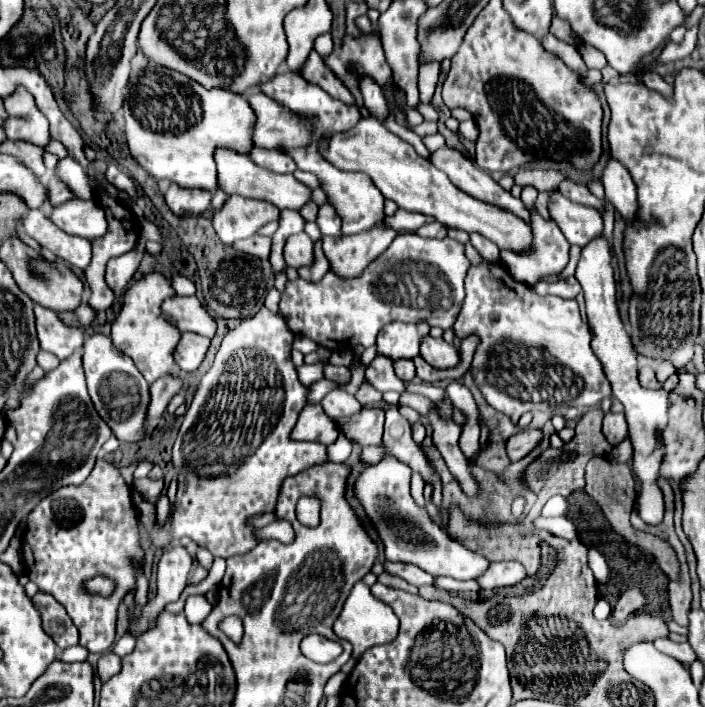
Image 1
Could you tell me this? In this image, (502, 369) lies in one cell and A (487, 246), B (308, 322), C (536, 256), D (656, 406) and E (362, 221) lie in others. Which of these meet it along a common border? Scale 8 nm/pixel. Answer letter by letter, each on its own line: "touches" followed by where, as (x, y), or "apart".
A: touches (491, 260)
B: touches (464, 297)
C: touches (512, 275)
D: touches (595, 354)
E: apart

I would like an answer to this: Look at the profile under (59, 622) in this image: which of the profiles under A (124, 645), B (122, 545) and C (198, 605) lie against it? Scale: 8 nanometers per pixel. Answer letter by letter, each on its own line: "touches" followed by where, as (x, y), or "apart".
A: apart
B: touches (65, 611)
C: apart

